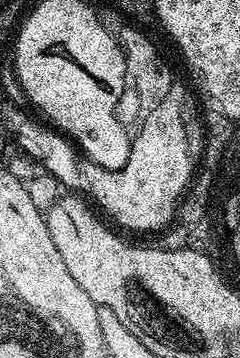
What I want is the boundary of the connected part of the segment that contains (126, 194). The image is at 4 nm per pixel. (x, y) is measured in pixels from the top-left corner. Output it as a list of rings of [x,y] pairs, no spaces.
[[[180,83],[172,84],[170,91],[166,91],[166,99],[158,107],[147,110],[142,120],[148,124],[148,139],[132,137],[126,167],[107,169],[85,160],[82,189],[96,200],[95,208],[101,214],[104,212],[109,222],[117,221],[124,229],[148,233],[151,229],[163,230],[177,216],[178,206],[194,177],[188,125],[184,122],[184,89]]]

